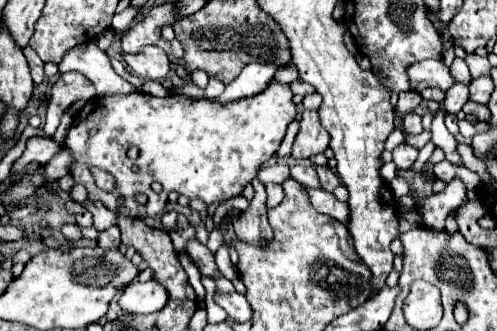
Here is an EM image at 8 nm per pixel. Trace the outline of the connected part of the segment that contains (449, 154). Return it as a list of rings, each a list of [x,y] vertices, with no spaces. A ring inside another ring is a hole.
[[[436,111],[430,131],[432,131],[432,141],[434,141],[434,145],[440,147],[440,149],[446,153],[446,159],[448,159],[450,163],[464,165],[460,153],[456,151],[456,139],[450,135],[450,131],[448,131],[446,125],[444,125],[444,113]]]

